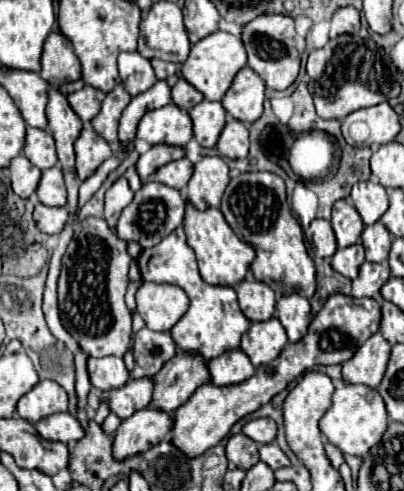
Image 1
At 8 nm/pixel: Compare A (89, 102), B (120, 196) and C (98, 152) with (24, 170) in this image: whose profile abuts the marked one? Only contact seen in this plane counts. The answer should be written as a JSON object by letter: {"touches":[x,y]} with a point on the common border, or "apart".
{"A":"apart","B":"apart","C":"apart"}

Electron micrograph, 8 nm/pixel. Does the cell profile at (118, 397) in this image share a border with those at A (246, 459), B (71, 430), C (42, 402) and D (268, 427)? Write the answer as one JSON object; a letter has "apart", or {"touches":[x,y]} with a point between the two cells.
{"A":"apart","B":"apart","C":"apart","D":"apart"}

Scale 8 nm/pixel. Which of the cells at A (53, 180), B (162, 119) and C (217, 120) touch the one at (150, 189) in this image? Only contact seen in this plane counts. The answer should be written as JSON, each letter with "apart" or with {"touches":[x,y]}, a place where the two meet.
{"A":"apart","B":"apart","C":"apart"}

